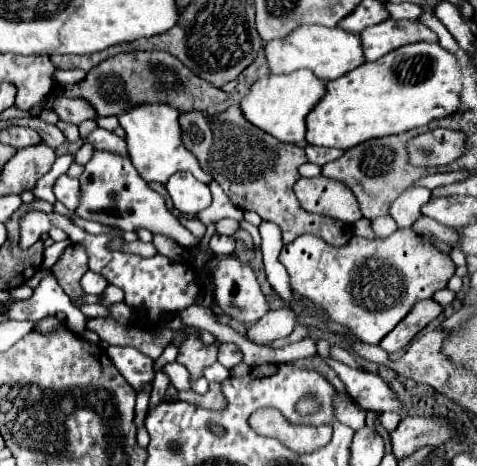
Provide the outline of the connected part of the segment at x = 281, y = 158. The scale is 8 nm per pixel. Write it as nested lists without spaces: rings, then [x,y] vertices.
[[[229,106],[225,112],[213,116],[201,110],[181,112],[179,126],[185,148],[199,160],[201,168],[221,184],[231,202],[241,210],[253,210],[263,220],[275,222],[283,232],[285,244],[291,244],[301,234],[319,236],[333,246],[349,244],[353,234],[349,226],[341,220],[331,220],[303,210],[293,192],[293,186],[299,180],[297,168],[307,162],[301,146],[279,142],[261,132],[243,118],[239,106]]]

